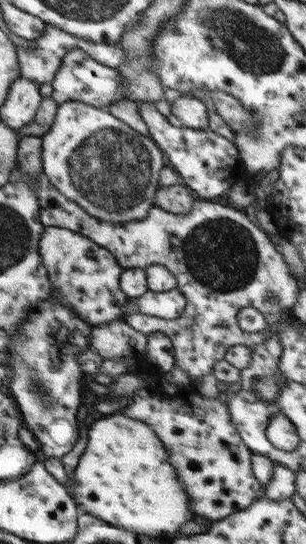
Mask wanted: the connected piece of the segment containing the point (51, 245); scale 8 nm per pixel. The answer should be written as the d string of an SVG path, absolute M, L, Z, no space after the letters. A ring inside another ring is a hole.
M48 226L41 242L41 256L54 284L57 300L69 305L93 326L125 320L122 313L131 300L122 287L126 269L120 265L112 250L83 233L77 233L77 230Z

